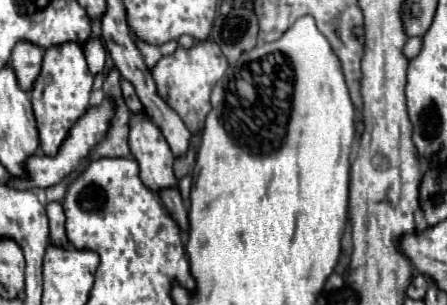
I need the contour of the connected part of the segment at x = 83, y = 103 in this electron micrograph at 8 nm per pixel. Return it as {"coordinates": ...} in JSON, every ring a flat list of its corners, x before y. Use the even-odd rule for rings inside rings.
{"coordinates":[[64,43,64,45,54,45,52,49,46,49,42,71,30,91,30,97,32,97,34,117,38,123,40,147,48,157,54,157,60,151,74,123,90,109,92,81,94,81,94,75,88,71,88,63,80,45]]}

